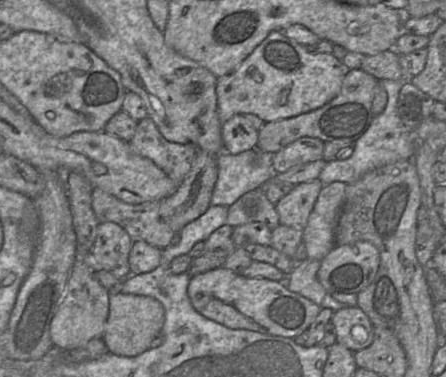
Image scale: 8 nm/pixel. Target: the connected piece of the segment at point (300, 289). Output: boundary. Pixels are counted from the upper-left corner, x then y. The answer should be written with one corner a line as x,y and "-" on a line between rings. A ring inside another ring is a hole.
306,259
303,262
297,263
281,283
288,290
298,293
321,306
328,292
317,277
320,264
321,261
313,259

